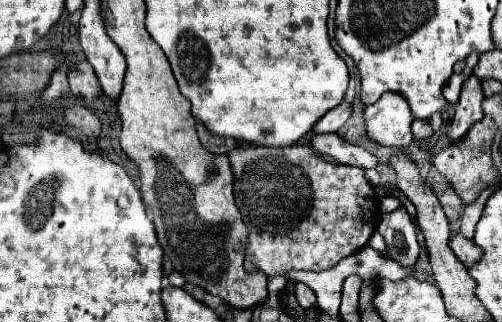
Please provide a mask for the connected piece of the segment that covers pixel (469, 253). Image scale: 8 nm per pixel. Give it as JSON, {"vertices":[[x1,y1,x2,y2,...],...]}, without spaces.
{"vertices":[[457,233,457,235,451,237,449,247,455,251,457,259,459,259,465,267,471,267,473,263,477,263,477,259,481,259,481,255,483,255,481,247,477,247,471,239,463,237,461,233]]}

